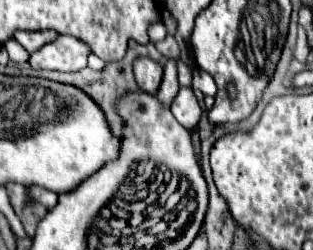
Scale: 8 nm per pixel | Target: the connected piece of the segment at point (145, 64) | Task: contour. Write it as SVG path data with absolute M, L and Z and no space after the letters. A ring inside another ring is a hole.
M138 57L134 63L134 75L136 75L136 83L142 91L146 93L156 93L162 81L162 65L148 59L148 57Z

